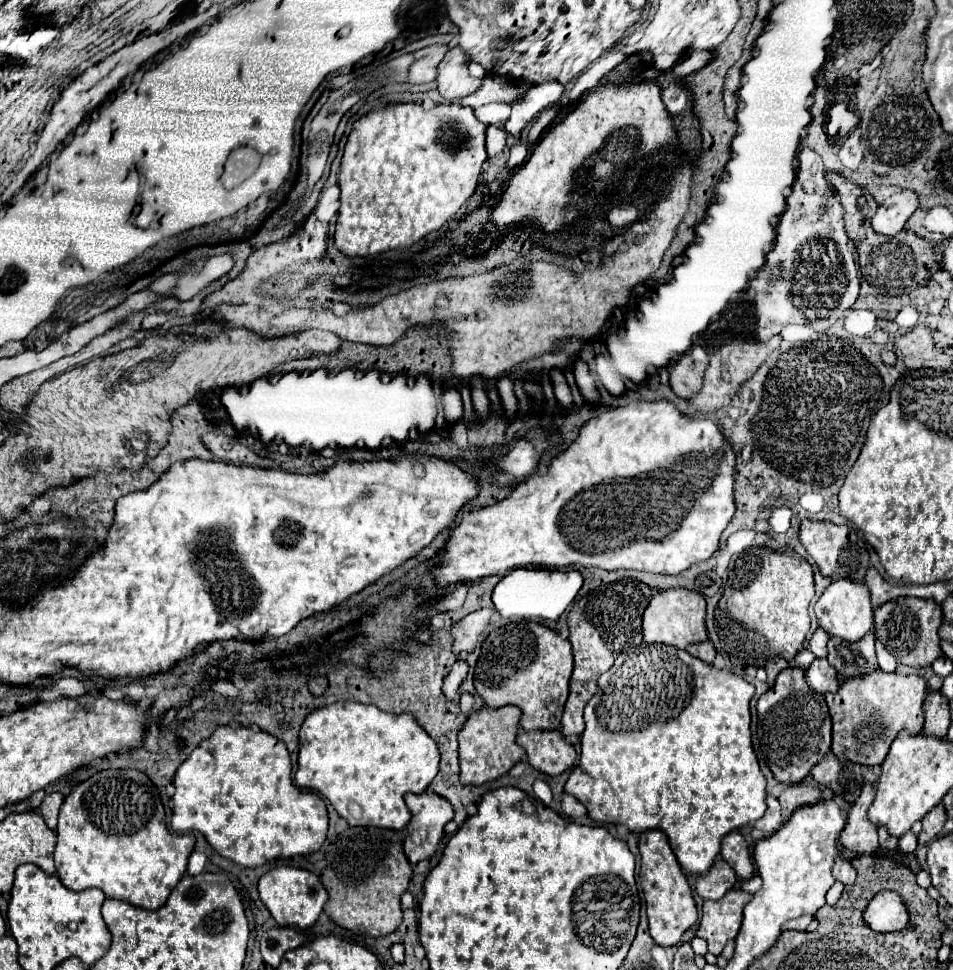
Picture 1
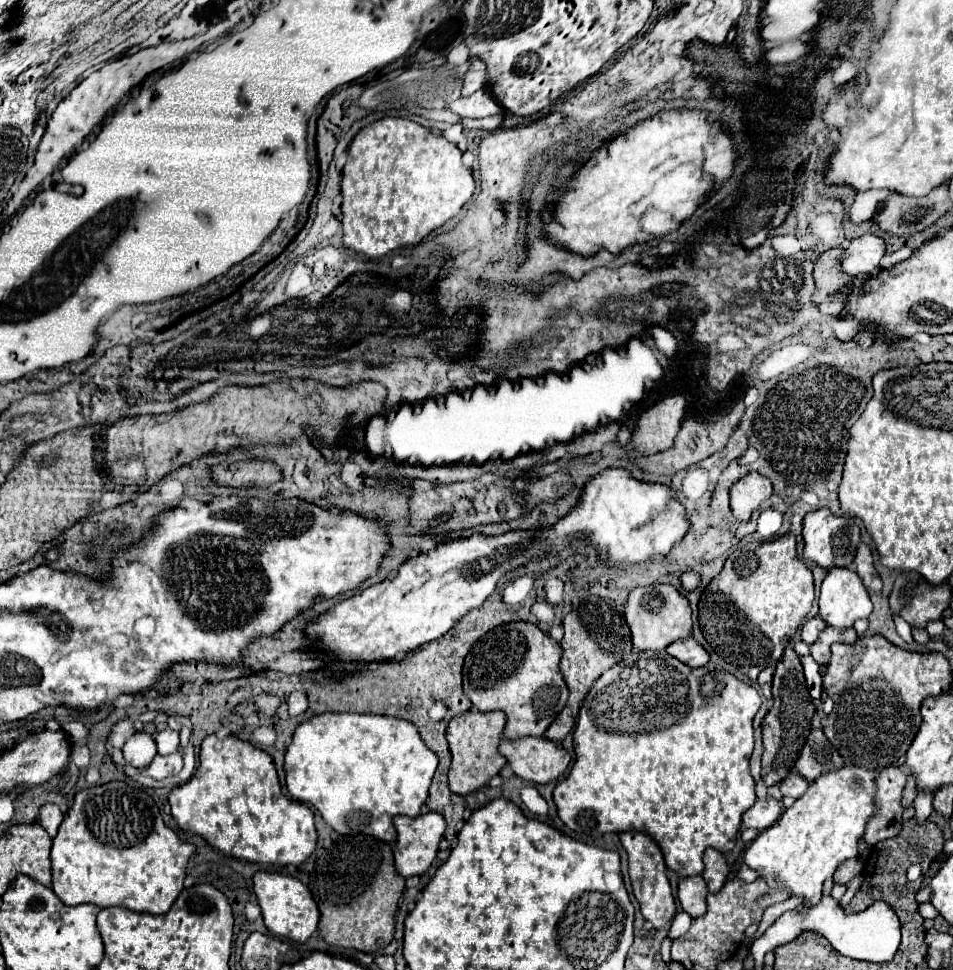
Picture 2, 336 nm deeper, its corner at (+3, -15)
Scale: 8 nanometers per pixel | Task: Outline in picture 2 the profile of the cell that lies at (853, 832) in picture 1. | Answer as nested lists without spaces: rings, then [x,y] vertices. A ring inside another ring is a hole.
[[[886,767],[884,771],[880,771],[878,779],[876,779],[876,803],[880,807],[878,815],[872,817],[866,825],[866,833],[864,833],[864,841],[869,846],[882,839],[890,839],[896,837],[902,829],[902,791],[906,787],[908,775],[902,773],[898,767]]]

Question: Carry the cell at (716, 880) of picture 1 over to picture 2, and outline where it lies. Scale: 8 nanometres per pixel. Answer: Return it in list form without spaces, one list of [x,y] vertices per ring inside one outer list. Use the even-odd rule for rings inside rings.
[[[692,875],[692,877],[684,877],[678,883],[678,901],[682,905],[682,909],[692,917],[700,917],[706,913],[706,883],[700,875]]]

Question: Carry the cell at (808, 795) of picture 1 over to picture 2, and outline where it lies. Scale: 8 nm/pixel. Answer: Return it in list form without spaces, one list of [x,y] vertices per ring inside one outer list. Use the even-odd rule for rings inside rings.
[[[796,771],[788,773],[788,777],[780,783],[780,791],[782,791],[782,795],[794,797],[794,799],[798,799],[800,795],[804,795],[806,789],[808,789],[808,781],[806,781],[802,775],[798,775]]]

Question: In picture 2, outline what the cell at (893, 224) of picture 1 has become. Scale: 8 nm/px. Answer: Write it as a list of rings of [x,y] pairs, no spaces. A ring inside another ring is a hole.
[[[862,235],[848,243],[840,257],[842,271],[852,275],[852,277],[862,277],[862,275],[872,275],[878,269],[880,259],[884,257],[884,239],[876,235]]]

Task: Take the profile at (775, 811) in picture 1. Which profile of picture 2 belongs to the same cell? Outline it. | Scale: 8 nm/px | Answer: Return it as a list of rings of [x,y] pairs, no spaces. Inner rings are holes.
[[[768,795],[764,799],[756,799],[756,803],[742,815],[742,825],[764,831],[770,825],[774,825],[780,819],[780,815],[782,815],[782,801]]]

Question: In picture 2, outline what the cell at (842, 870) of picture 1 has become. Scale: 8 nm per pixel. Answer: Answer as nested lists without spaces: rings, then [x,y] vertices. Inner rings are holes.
[[[848,859],[848,861],[844,861],[838,869],[836,869],[836,873],[834,873],[834,881],[836,883],[848,883],[854,875],[858,875],[862,871],[862,863],[860,863],[860,859]]]

